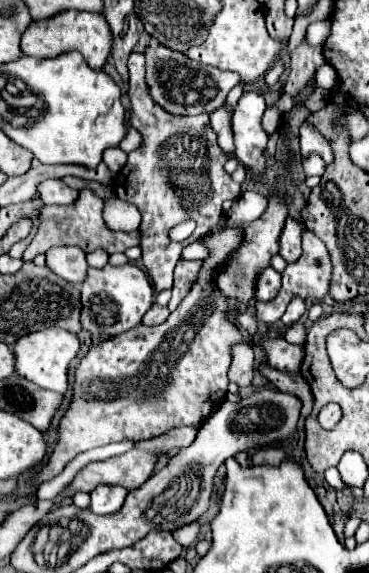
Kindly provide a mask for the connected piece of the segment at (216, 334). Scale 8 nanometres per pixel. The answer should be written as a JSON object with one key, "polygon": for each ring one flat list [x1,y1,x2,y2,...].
{"polygon":[[225,226,205,234,201,242,207,246,209,256,203,260,201,272,185,300,163,324,139,324,125,334,89,348,75,368,73,400,59,420,57,444,47,464,27,480,31,490,53,480,77,454,85,450,121,442,125,438,155,438,185,424,199,426,219,408,217,404,221,404,227,394,227,370,231,364,233,344,261,348,267,364,279,372,297,374,301,370,301,346,289,344,283,338,261,338,257,342,247,340,231,322,229,300,217,288,215,280,243,240,245,226]]}

